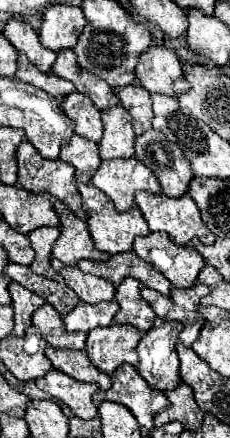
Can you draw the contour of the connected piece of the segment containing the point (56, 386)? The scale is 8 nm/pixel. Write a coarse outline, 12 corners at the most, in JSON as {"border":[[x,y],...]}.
{"border":[[52,368],[36,380],[84,420],[98,416],[98,386]]}

